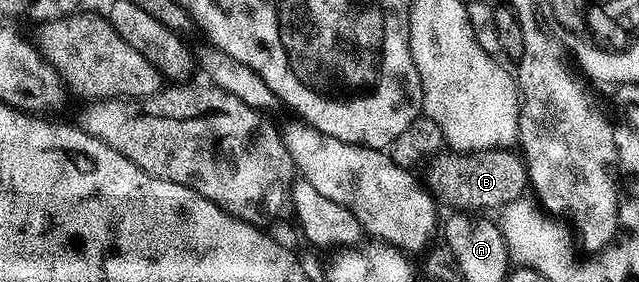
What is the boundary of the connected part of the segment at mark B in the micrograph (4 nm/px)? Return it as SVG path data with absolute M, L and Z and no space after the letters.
M510 147L476 149L473 151L443 151L429 164L428 189L439 202L447 201L458 211L501 210L503 205L519 200L527 192L526 162L521 152Z

